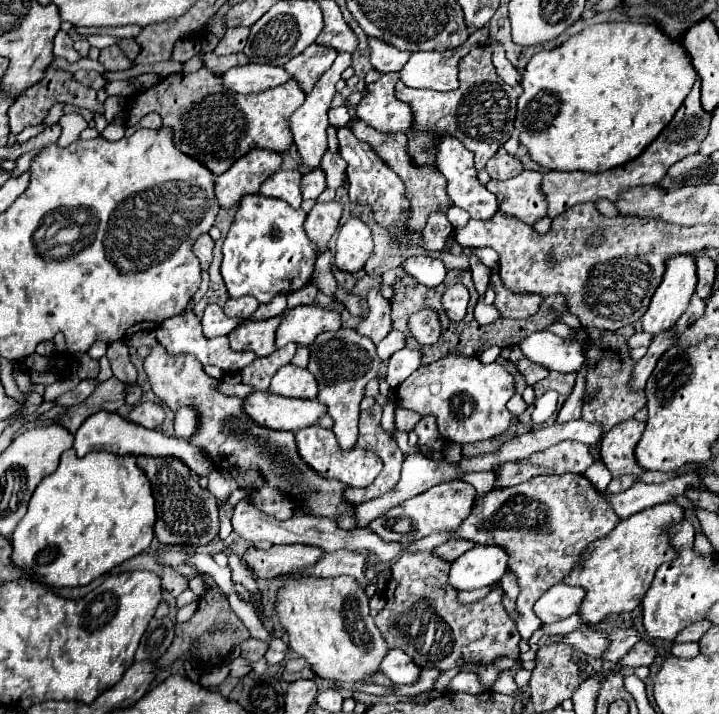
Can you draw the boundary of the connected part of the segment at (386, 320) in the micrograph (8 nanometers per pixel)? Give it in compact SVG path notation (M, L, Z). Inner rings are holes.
M376 285L368 291L368 305L370 305L370 313L360 323L360 333L370 337L374 343L380 343L392 331L390 301L382 297L380 285Z

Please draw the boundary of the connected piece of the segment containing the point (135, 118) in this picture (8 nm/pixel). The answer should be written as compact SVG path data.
M202 67L196 73L168 75L154 87L130 97L126 105L126 127L136 125L150 111L160 113L162 123L172 129L174 145L188 157L200 161L214 175L220 175L250 149L288 151L292 147L288 119L304 103L304 97L296 81L264 93L226 93L220 87L220 77Z

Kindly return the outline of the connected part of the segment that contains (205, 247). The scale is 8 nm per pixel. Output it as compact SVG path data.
M208 233L200 235L200 237L194 241L192 251L196 253L196 257L200 259L200 265L202 265L202 285L200 285L200 289L198 289L198 293L196 293L196 297L192 299L192 303L190 303L188 309L192 309L192 307L202 299L202 295L206 293L206 289L208 289L208 265L210 265L210 261L212 261L212 249L214 249L214 241L210 239Z

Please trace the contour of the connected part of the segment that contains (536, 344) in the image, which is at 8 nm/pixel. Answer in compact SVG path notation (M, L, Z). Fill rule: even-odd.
M548 331L528 335L518 347L532 363L558 373L578 373L584 363L584 353L578 341L562 339Z

